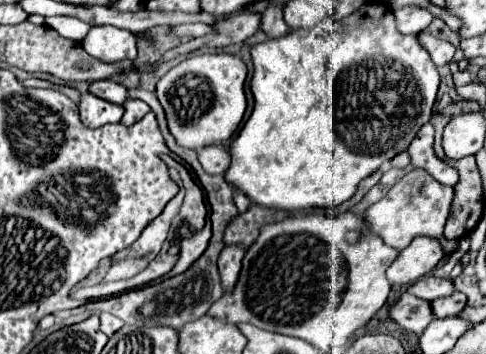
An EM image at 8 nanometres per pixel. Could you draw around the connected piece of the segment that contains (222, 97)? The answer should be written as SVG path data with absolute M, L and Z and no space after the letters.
M218 53L188 57L158 81L156 95L166 111L168 129L180 147L198 151L208 145L220 145L236 133L248 107L244 93L246 75L246 63L240 57Z

